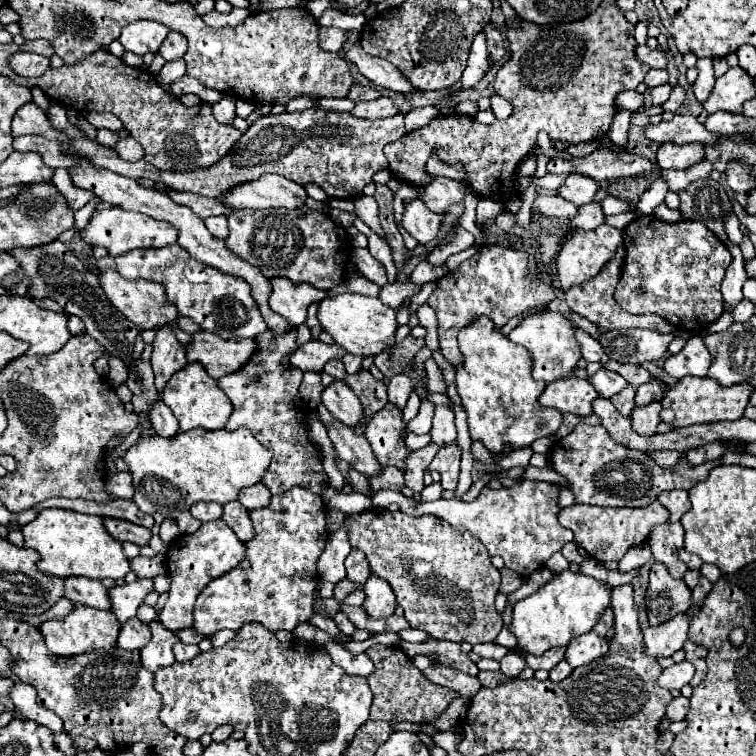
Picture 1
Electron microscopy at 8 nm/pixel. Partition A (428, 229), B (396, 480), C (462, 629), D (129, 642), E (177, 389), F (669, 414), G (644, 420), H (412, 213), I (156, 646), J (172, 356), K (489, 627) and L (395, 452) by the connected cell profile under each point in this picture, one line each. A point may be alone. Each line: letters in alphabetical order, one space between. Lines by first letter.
A H
B
C K
D
E
F
G
I
J
L

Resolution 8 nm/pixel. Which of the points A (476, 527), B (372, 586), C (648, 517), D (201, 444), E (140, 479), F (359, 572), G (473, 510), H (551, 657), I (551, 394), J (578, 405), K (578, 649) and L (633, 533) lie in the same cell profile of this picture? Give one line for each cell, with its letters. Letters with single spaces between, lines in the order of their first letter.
A G
B
C L
D E
F
H
I J
K

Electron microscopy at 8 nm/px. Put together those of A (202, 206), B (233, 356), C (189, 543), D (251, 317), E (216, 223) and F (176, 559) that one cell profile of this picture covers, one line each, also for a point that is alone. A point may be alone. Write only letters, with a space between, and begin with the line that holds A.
A
B
C F
D
E

